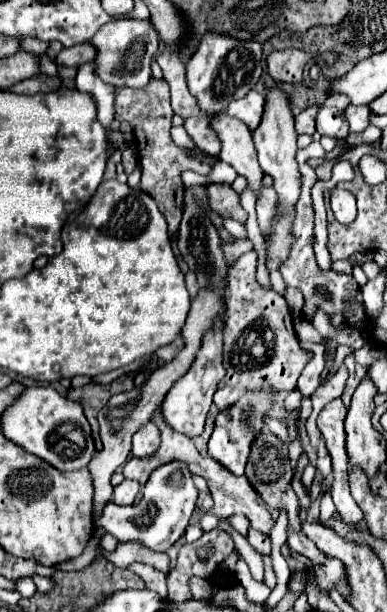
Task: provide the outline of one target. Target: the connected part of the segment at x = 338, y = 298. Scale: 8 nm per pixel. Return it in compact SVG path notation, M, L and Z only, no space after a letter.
M313 141L304 149L297 151L296 160L299 164L300 173L302 175L302 189L300 193L300 201L296 203L296 221L294 221L294 237L296 237L296 243L290 251L290 257L288 261L282 265L280 273L284 277L284 281L290 285L290 287L296 287L302 291L304 295L304 307L302 307L302 313L304 313L304 319L310 323L312 317L314 317L314 309L322 309L326 315L354 315L352 309L348 309L348 305L356 305L356 295L360 291L360 285L356 283L356 279L352 275L346 275L346 273L336 273L332 269L328 269L326 273L322 273L322 269L318 269L318 263L314 259L314 251L312 251L312 229L314 229L314 209L312 209L312 199L310 199L310 185L314 183L316 179L315 170L312 169L307 160L312 156L326 155L326 151L323 149L319 141Z

